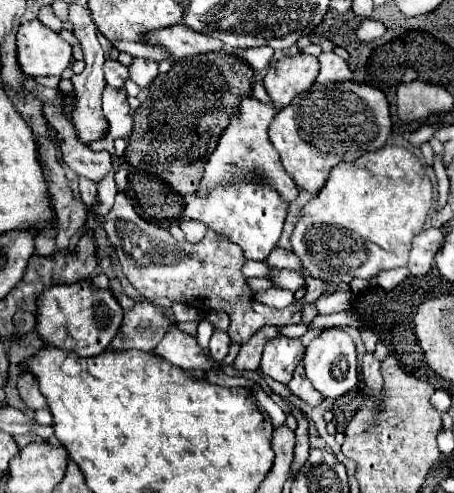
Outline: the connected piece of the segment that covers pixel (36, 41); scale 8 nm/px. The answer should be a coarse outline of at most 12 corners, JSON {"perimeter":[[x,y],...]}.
{"perimeter":[[31,20],[17,32],[25,76],[71,66],[71,44]]}

